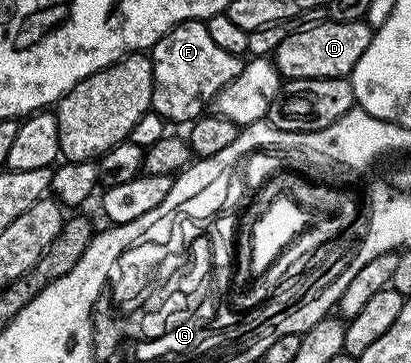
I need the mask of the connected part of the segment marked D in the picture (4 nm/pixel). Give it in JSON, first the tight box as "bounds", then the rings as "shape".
{"bounds":[272,18,372,81],"shape":[[[329,18],[323,24],[302,28],[291,36],[286,36],[272,53],[274,68],[283,81],[315,80],[316,78],[346,78],[360,62],[360,54],[368,50],[372,29],[365,20],[356,22],[336,22]]]}

